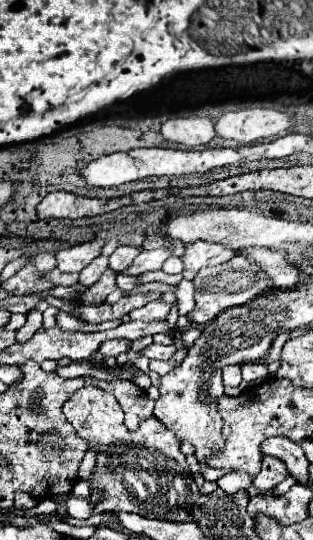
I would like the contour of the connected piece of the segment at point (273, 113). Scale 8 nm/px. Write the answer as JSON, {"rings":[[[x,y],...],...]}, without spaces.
{"rings":[[[252,107],[224,113],[214,123],[214,131],[222,139],[232,139],[240,145],[250,145],[260,139],[270,139],[286,133],[292,127],[288,115],[276,109]]]}

